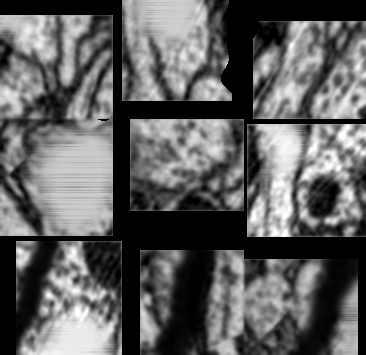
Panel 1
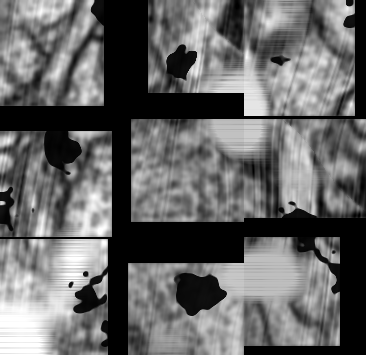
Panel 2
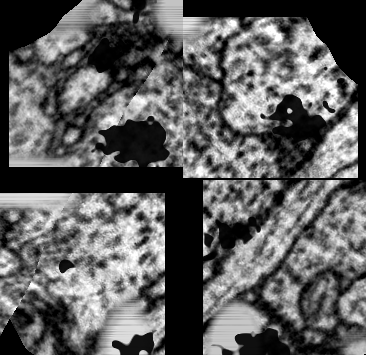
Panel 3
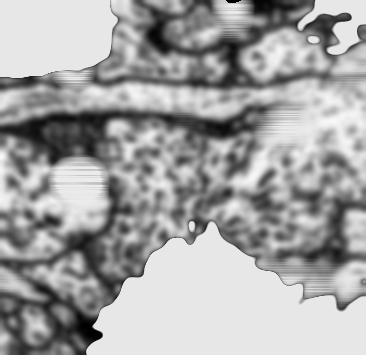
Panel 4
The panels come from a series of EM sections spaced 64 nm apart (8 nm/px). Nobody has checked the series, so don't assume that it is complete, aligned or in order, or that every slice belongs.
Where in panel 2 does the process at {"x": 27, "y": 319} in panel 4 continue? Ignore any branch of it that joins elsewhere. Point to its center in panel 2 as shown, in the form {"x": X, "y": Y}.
{"x": 17, "y": 53}

